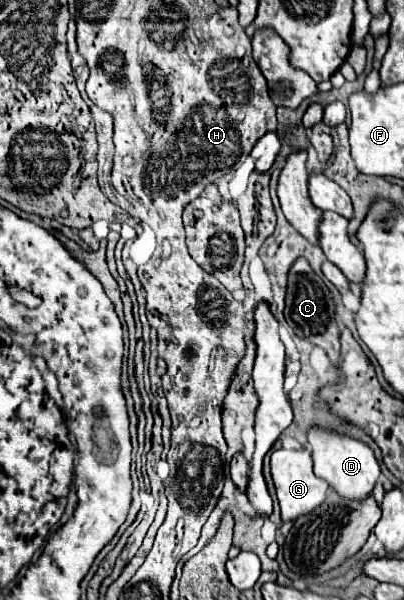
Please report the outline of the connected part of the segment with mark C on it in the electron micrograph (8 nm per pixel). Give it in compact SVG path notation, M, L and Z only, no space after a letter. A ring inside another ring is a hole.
M303 258L295 260L295 264L291 264L291 272L287 274L287 296L283 314L287 324L299 338L315 346L321 346L327 352L333 366L339 362L339 328L335 324L335 304L331 292L327 290L323 278L317 276L311 264L307 264L307 260Z

